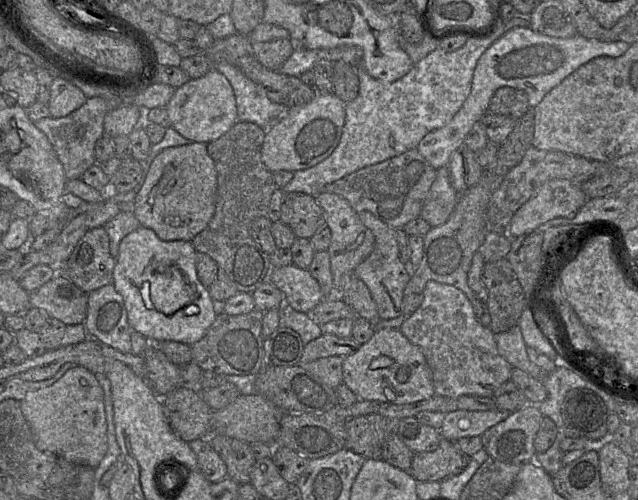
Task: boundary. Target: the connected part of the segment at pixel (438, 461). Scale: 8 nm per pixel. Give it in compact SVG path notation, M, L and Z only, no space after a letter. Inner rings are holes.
M443 438L435 450L414 453L410 473L417 482L443 481L464 471L470 462L470 457L464 454L456 445L456 441Z

